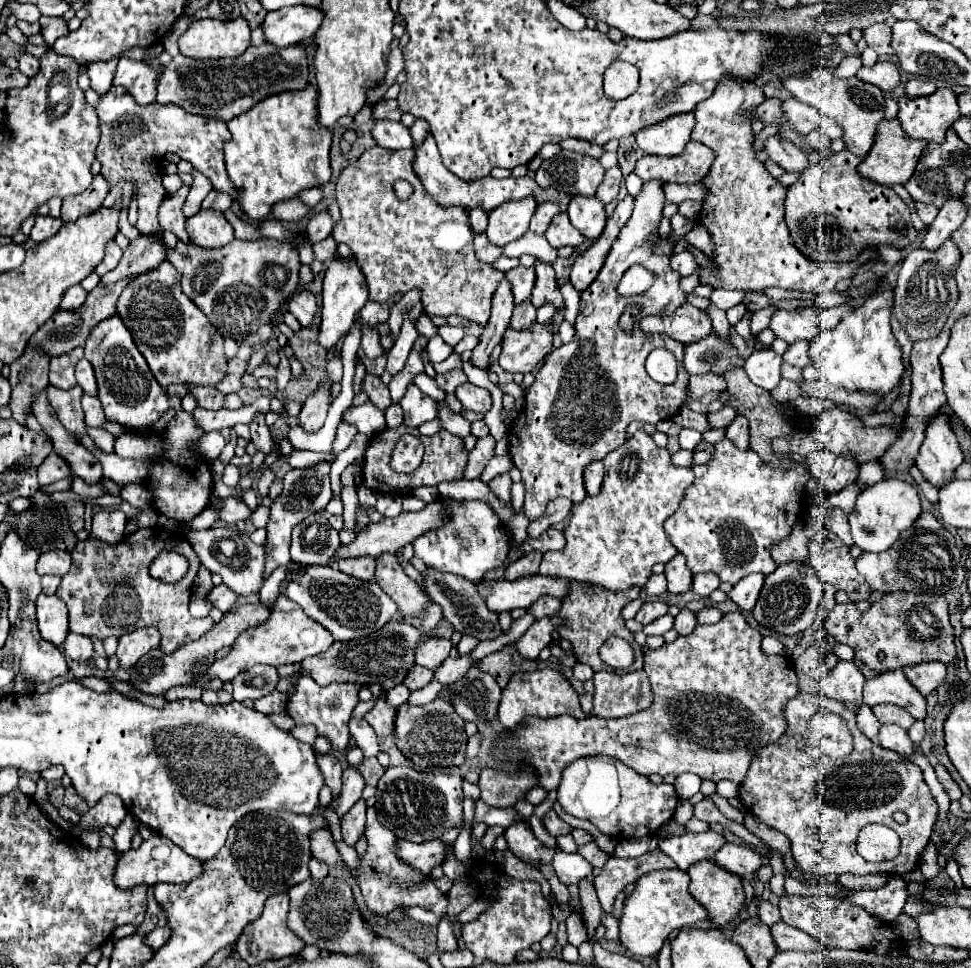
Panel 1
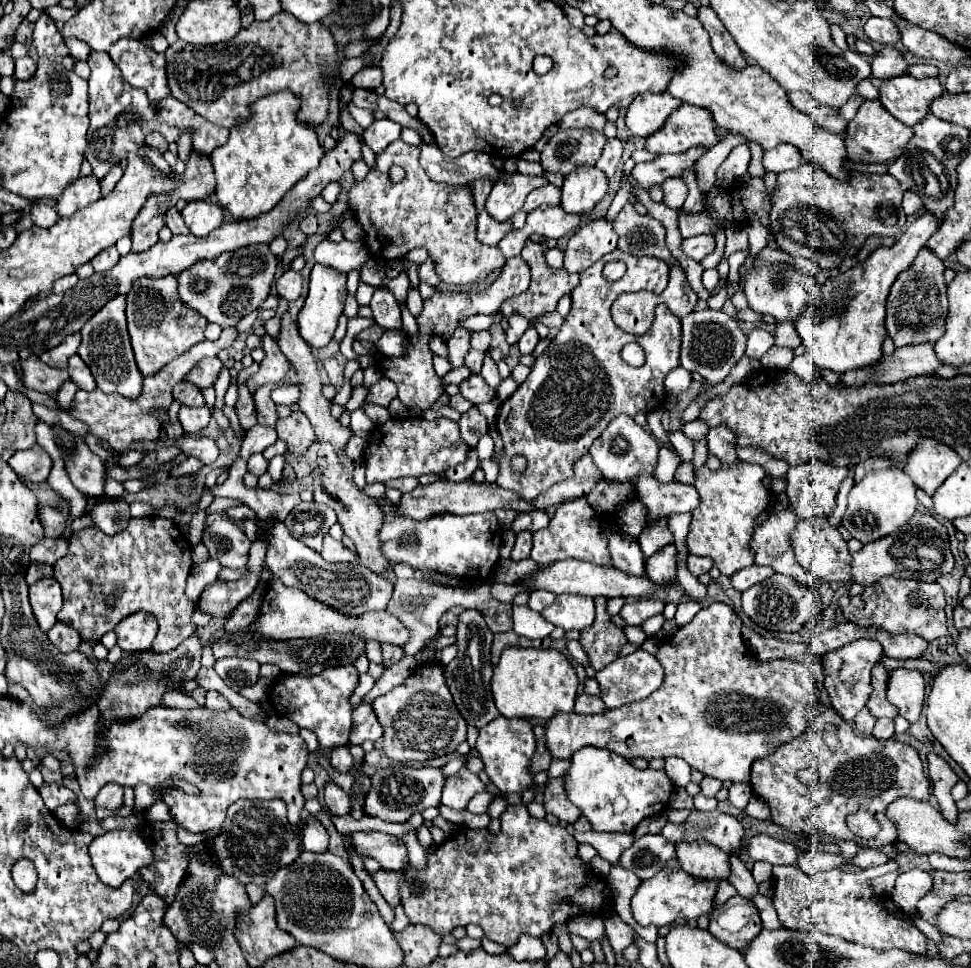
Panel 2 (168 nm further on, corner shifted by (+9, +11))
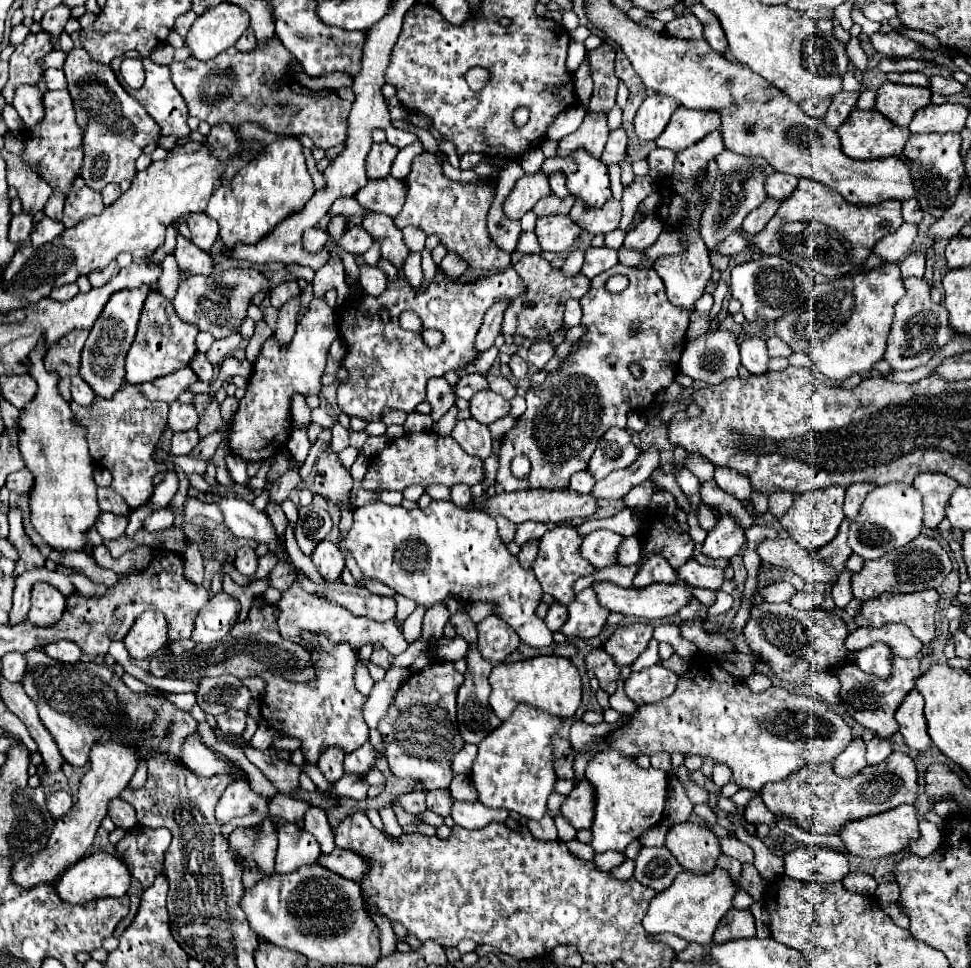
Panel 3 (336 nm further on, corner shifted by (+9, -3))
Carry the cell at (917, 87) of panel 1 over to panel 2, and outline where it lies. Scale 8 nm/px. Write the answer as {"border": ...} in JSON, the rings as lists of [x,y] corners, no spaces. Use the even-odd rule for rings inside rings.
{"border":[[[911,65],[907,69],[907,73],[915,79],[927,79],[927,77],[937,77],[939,75],[939,69],[933,67],[933,65]]]}

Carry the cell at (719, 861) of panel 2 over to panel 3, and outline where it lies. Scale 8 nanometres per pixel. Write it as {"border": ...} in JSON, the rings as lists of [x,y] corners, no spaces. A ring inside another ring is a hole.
{"border":[[[691,821],[677,823],[669,829],[665,847],[687,871],[693,873],[709,873],[721,855],[719,837],[711,829]]]}

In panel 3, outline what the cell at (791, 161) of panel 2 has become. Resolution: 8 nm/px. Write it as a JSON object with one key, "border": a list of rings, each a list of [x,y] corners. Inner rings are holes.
{"border":[[[773,173],[765,179],[765,193],[775,201],[785,201],[797,187],[797,177],[787,173]]]}

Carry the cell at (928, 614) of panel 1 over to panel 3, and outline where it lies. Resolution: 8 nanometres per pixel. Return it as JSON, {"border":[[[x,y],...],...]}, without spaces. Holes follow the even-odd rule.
{"border":[[[927,589],[927,591],[919,591],[919,593],[883,593],[867,603],[863,603],[859,615],[855,617],[857,627],[883,627],[887,623],[903,623],[907,625],[913,635],[923,643],[929,645],[935,637],[935,621],[933,615],[937,611],[937,601],[939,601],[939,593],[935,589]]]}

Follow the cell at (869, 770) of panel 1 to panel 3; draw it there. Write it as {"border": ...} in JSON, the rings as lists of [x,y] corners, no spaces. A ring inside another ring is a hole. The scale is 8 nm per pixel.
{"border":[[[893,751],[879,765],[863,767],[859,775],[851,779],[837,777],[833,773],[831,763],[819,763],[819,765],[809,763],[783,781],[767,783],[761,789],[761,799],[769,811],[783,813],[795,819],[797,825],[803,829],[817,831],[817,833],[833,833],[839,831],[845,823],[889,811],[903,803],[915,803],[917,769],[915,769],[915,761],[903,751]]]}

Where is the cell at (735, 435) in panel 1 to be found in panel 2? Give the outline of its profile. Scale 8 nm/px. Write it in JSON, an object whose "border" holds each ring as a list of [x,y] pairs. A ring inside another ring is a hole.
{"border":[[[725,425],[711,427],[707,433],[707,443],[709,451],[723,463],[735,463],[735,445],[737,445],[737,433]]]}

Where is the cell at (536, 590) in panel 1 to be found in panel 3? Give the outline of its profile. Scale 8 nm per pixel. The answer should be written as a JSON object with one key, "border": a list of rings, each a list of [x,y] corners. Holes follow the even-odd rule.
{"border":[[[607,581],[593,583],[593,585],[595,585],[593,589],[597,591],[597,597],[599,597],[599,603],[603,607],[607,607],[609,611],[615,611],[615,613],[641,617],[641,619],[661,619],[661,617],[675,615],[681,607],[685,607],[693,599],[691,585],[687,585],[687,583],[653,583],[643,589],[635,589],[635,587],[623,589],[613,583],[607,583]]]}

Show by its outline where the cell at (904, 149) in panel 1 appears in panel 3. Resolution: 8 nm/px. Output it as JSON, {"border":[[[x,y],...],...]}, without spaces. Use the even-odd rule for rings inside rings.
{"border":[[[853,109],[849,119],[837,129],[839,137],[841,137],[841,147],[843,153],[849,155],[851,159],[883,159],[883,157],[903,157],[903,147],[909,139],[909,129],[907,127],[895,127],[895,123],[891,123],[889,119],[883,119],[883,115],[879,115],[879,111],[871,109],[871,111],[861,111],[861,109]]]}

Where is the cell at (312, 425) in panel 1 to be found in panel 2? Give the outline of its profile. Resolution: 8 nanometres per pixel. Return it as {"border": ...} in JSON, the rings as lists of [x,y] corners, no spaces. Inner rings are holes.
{"border":[[[295,411],[287,419],[279,419],[275,429],[279,439],[289,445],[289,453],[293,455],[303,455],[305,449],[315,441],[315,433],[303,411]]]}

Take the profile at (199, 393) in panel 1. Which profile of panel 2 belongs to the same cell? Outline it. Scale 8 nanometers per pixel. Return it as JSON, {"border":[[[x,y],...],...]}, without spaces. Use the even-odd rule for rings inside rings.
{"border":[[[181,381],[179,385],[175,385],[173,397],[177,401],[181,401],[181,405],[187,405],[187,407],[203,407],[205,405],[205,397],[203,397],[201,389],[197,385],[189,385],[189,381]]]}

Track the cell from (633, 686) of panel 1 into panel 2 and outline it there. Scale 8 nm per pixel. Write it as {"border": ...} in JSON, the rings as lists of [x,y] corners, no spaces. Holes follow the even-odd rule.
{"border":[[[639,649],[639,651],[635,651],[627,657],[615,659],[611,665],[597,671],[595,679],[599,683],[599,689],[601,689],[599,697],[603,699],[603,703],[609,709],[615,709],[615,707],[621,707],[621,705],[627,705],[627,703],[641,701],[647,695],[651,695],[655,689],[659,689],[659,685],[663,683],[663,667],[659,665],[659,661],[651,653]]]}

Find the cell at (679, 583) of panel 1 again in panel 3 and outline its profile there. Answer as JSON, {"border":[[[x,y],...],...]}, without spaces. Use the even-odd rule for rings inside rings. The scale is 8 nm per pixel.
{"border":[[[653,555],[645,559],[633,579],[633,587],[647,587],[653,583],[675,583],[677,573],[675,569],[663,559],[661,555]]]}

